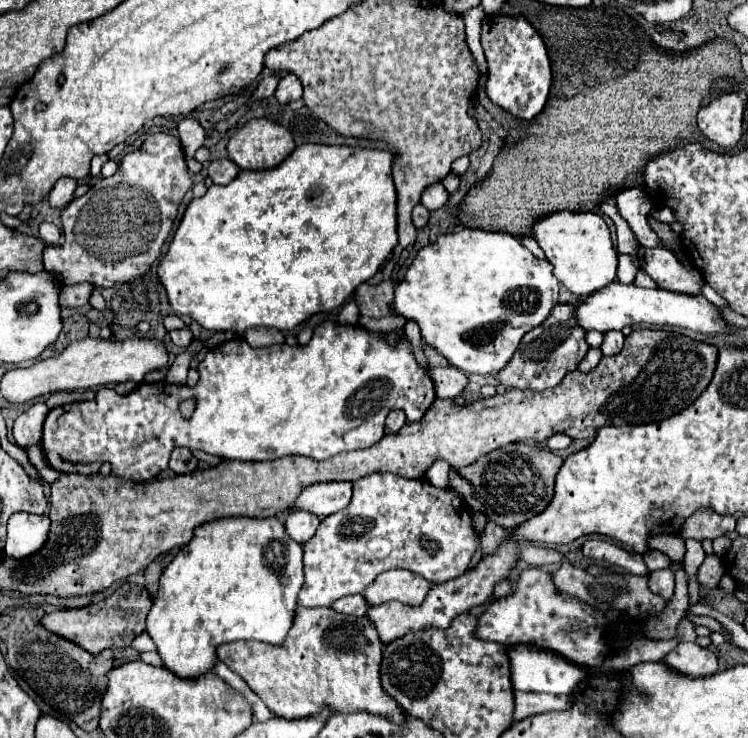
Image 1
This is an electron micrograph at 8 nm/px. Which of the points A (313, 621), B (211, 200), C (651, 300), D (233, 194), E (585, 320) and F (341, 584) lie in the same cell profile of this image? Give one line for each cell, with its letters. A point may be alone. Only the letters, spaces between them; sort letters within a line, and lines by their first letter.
A
B D
C E
F

